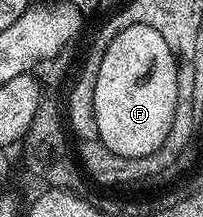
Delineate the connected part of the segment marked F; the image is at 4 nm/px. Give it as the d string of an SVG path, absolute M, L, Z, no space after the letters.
M132 26L108 43L94 92L97 138L105 147L120 156L150 155L164 143L177 102L178 61L160 31Z

